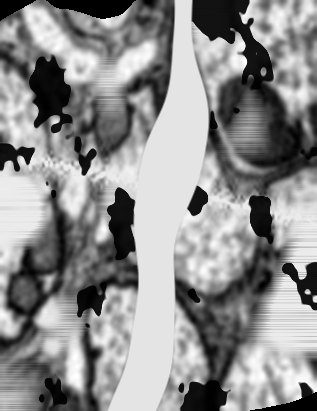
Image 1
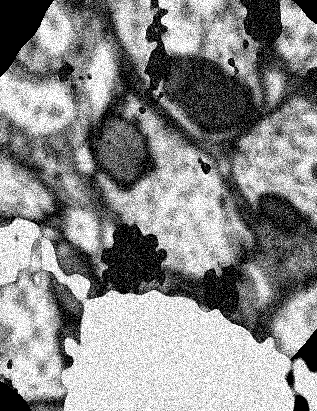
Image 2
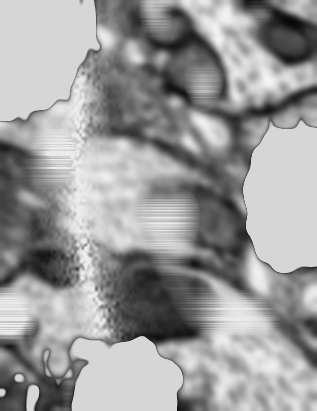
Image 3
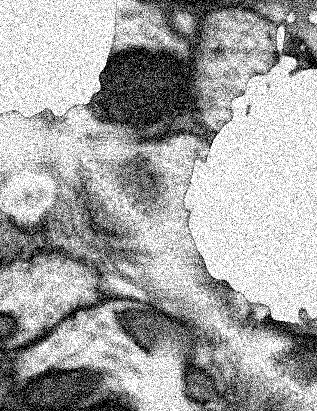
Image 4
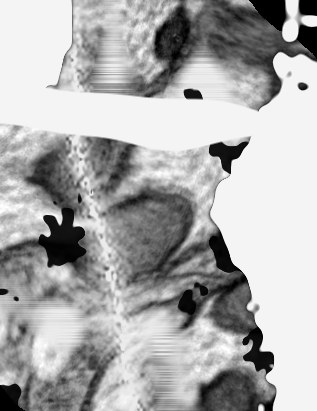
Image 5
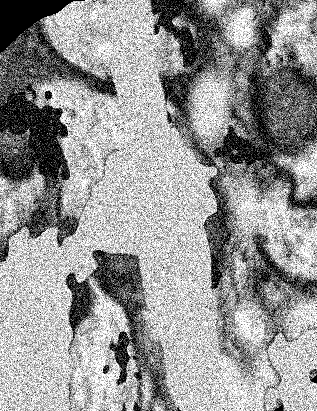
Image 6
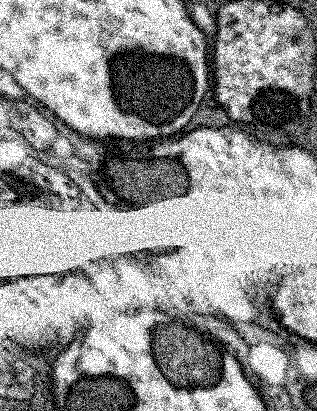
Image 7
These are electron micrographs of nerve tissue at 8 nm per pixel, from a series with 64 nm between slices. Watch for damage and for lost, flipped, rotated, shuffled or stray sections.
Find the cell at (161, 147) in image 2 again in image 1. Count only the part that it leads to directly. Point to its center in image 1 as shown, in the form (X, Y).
(206, 215)

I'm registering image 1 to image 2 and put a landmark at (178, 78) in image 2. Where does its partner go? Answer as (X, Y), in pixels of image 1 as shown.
(235, 101)

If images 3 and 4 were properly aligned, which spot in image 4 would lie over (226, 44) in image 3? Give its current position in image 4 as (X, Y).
(128, 354)

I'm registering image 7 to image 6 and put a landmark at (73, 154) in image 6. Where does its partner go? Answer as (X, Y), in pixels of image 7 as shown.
(231, 157)

